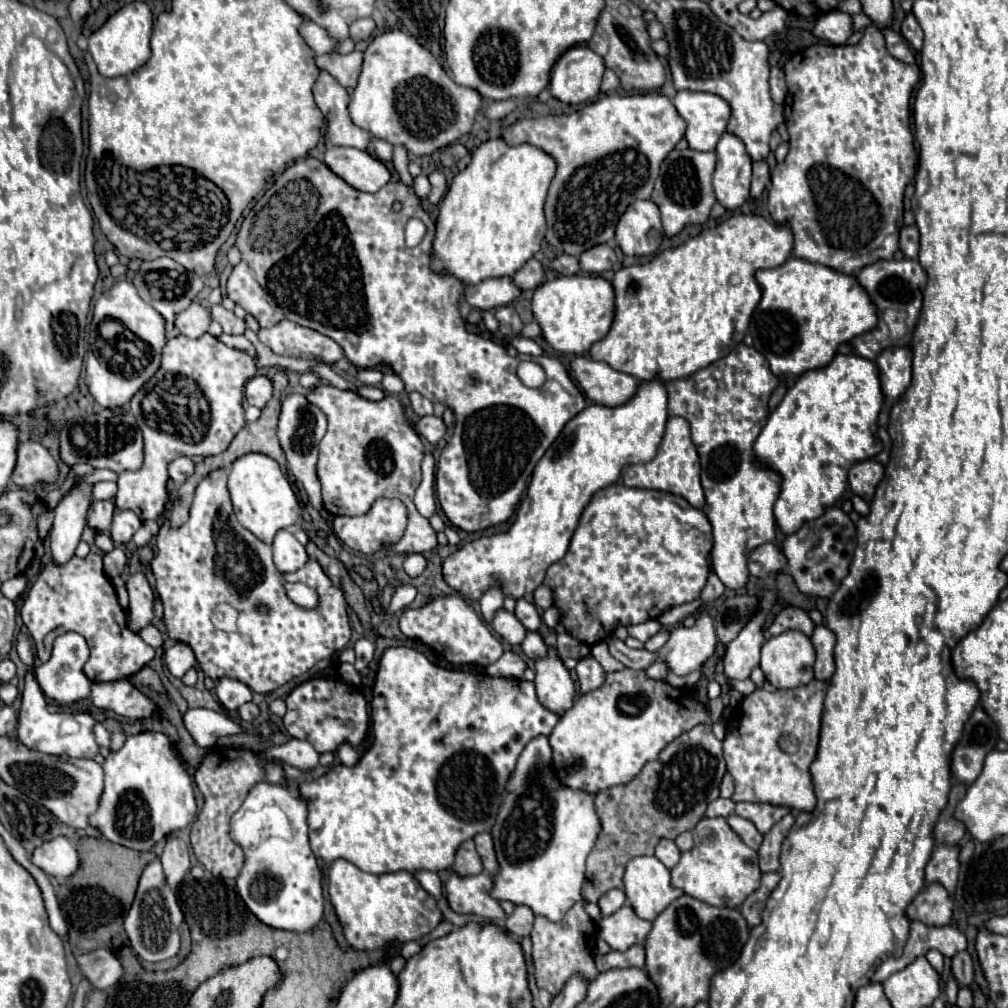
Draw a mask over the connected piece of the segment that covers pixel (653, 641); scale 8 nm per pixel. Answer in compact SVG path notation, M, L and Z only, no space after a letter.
M662 628L656 636L652 636L646 644L644 644L644 648L646 650L650 650L650 652L654 652L654 650L660 650L664 644L666 644L666 638L670 636L670 632L668 632L668 628Z

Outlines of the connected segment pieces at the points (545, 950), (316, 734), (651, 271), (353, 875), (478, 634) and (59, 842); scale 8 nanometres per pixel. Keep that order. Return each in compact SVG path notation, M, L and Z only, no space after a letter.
M576 902L560 922L550 922L548 918L536 916L532 930L532 944L534 944L532 960L536 970L536 982L542 990L548 990L550 994L558 994L574 972L580 972L588 980L594 980L600 974L594 966L594 958L586 942L594 932L596 932L596 924L584 912L582 902Z
M314 678L314 680L302 682L288 694L286 706L288 710L282 718L286 732L292 738L308 740L318 754L334 752L344 742L358 746L368 732L370 718L368 718L368 704L364 696L358 690L348 688L340 680Z
M734 214L714 228L704 228L680 246L656 254L646 264L620 268L612 280L616 292L614 324L610 332L590 348L590 356L638 380L658 376L668 382L706 368L742 342L752 312L762 298L762 288L754 276L756 270L768 266L766 262L772 262L772 268L784 264L792 254L792 246L794 236L788 224L770 222L756 214Z
M338 858L330 864L328 874L330 900L334 904L336 916L344 928L346 942L356 950L374 950L384 944L398 940L418 940L420 936L432 932L438 922L442 922L442 912L436 906L436 900L420 886L420 882L410 872L392 872L392 874L368 874L354 866L352 862Z
M460 594L432 596L420 608L406 608L400 616L400 630L408 638L416 638L452 664L480 664L488 666L504 654L502 642L484 626L474 608Z
M58 836L38 846L32 854L32 862L38 868L42 868L48 876L56 876L58 880L62 880L76 872L78 852L76 852L76 846L68 838Z

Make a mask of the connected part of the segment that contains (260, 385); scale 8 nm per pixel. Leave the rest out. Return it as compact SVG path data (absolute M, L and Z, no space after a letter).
M254 376L246 382L246 400L252 406L264 408L268 404L268 400L272 398L272 380L268 376Z

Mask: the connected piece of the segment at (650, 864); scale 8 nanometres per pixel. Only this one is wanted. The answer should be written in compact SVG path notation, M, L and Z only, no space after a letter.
M638 856L626 864L624 874L624 892L634 908L634 912L644 920L654 920L672 900L680 898L684 892L674 888L670 882L670 870L656 856Z

